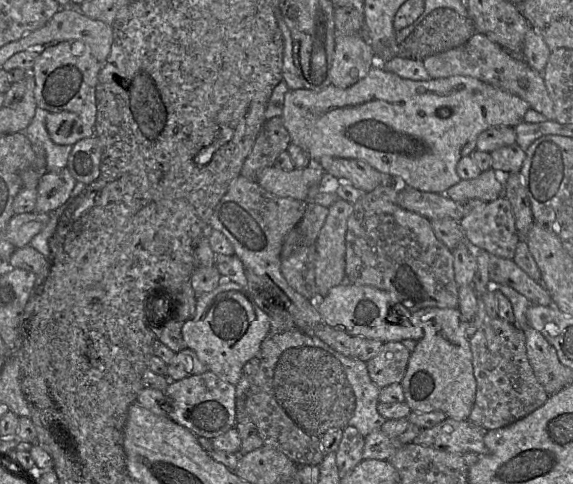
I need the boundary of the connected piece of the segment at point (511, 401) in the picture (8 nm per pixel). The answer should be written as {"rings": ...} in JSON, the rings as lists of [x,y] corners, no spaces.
{"rings":[[[473,287],[477,295],[477,314],[474,317],[477,331],[469,339],[472,352],[472,364],[477,388],[475,403],[470,413],[469,419],[476,425],[484,429],[493,430],[505,427],[538,409],[549,398],[543,386],[536,379],[531,364],[527,357],[526,339],[524,331],[512,323],[508,323],[500,318],[492,318],[486,312],[482,296]]]}

